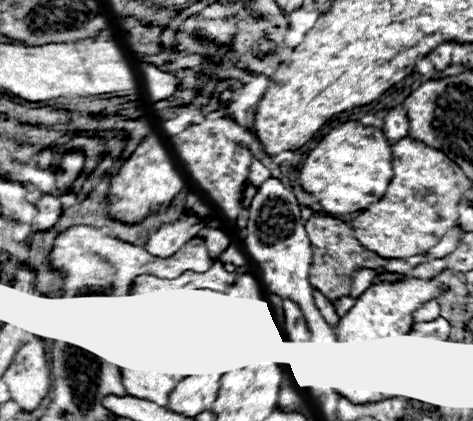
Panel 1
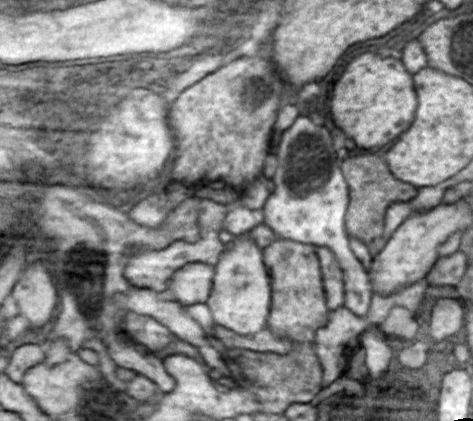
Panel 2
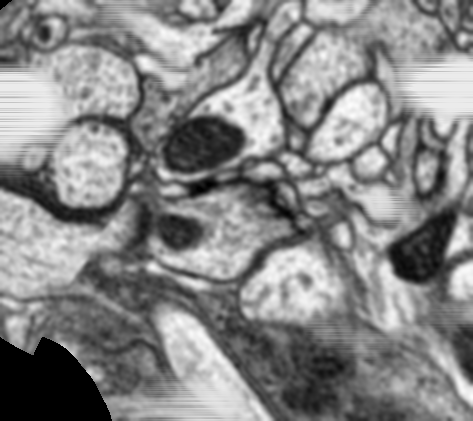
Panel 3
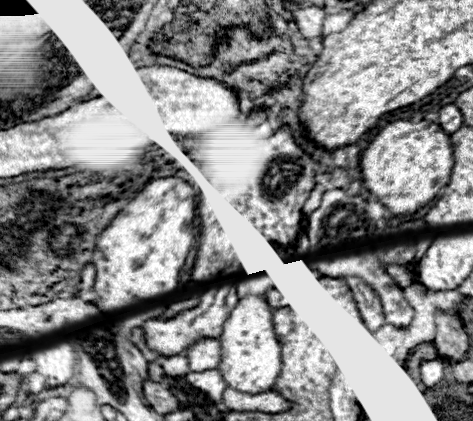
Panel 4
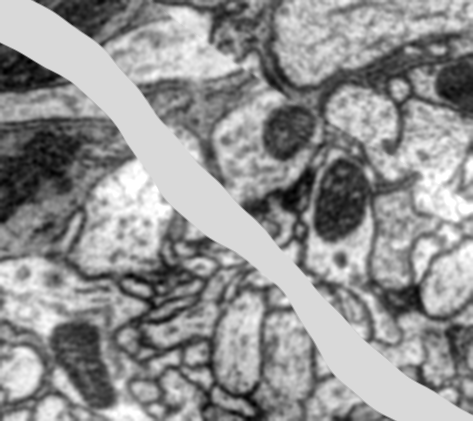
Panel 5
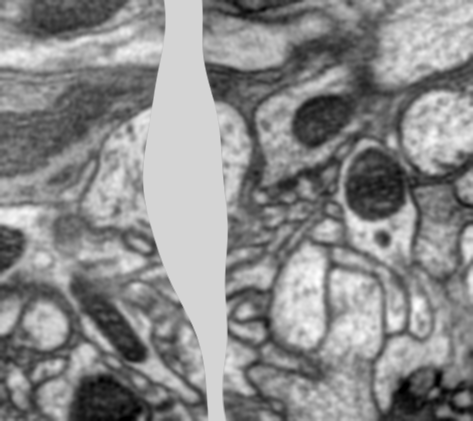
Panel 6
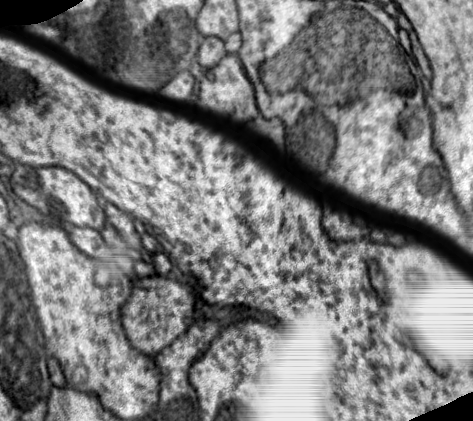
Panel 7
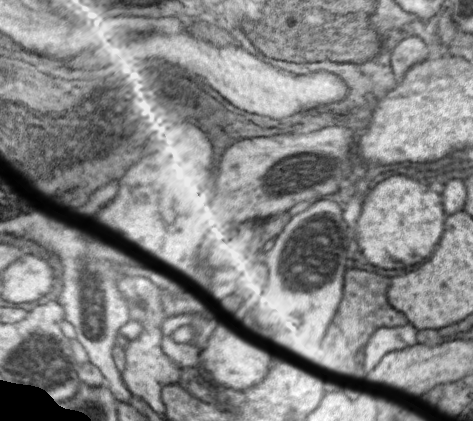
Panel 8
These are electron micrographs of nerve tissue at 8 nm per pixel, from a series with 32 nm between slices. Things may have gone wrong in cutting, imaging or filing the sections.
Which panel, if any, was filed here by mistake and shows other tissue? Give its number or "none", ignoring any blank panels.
7

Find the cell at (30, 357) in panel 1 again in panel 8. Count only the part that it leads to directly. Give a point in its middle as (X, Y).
(29, 279)

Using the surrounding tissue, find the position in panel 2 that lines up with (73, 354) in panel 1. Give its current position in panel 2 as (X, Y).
(77, 265)

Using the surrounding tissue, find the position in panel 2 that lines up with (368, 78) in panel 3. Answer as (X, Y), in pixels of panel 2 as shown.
(265, 325)

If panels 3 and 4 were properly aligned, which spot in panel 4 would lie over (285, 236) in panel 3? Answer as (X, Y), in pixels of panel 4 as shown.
(190, 269)

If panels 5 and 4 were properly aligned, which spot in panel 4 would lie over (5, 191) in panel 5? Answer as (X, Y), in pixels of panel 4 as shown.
(6, 250)

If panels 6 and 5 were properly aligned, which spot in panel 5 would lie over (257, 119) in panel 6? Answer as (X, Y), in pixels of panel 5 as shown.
(218, 138)

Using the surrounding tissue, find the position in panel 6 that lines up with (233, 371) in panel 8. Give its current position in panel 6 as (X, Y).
(300, 332)

